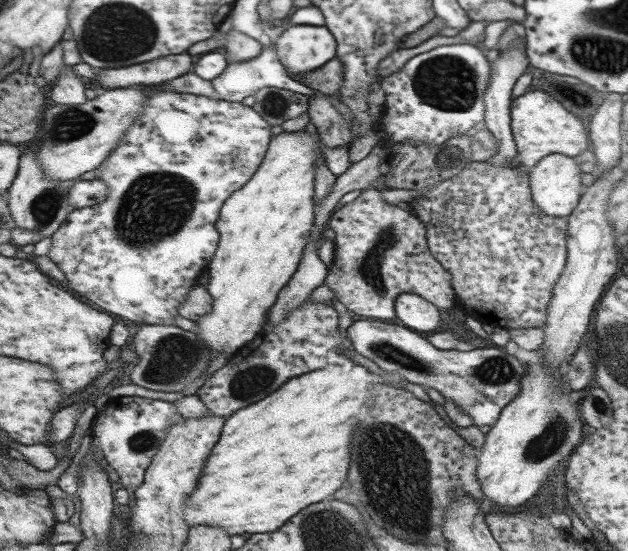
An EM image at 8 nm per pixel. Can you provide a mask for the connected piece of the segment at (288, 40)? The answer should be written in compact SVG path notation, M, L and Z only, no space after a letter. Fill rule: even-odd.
M289 25L280 36L274 38L278 59L289 73L306 74L317 71L336 55L336 40L325 25Z

